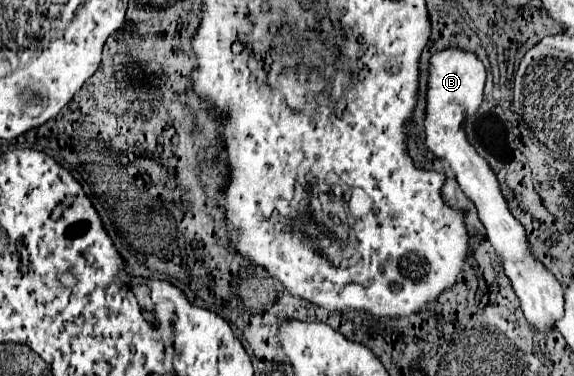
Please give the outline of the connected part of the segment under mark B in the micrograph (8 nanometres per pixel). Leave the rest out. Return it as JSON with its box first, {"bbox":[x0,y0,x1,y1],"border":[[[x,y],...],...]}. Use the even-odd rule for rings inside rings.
{"bbox":[425,49,535,261],"border":[[[445,49],[431,57],[429,91],[427,91],[427,119],[425,119],[427,141],[425,143],[437,157],[445,159],[449,163],[449,167],[453,169],[463,193],[475,203],[475,207],[479,211],[479,219],[483,221],[483,225],[487,229],[487,237],[489,237],[491,245],[495,247],[495,251],[501,257],[509,257],[509,261],[527,261],[529,257],[535,259],[533,247],[525,235],[525,227],[511,215],[495,171],[477,153],[477,149],[469,143],[467,133],[463,129],[467,111],[477,111],[481,107],[485,77],[487,77],[485,65],[469,51]]]}

